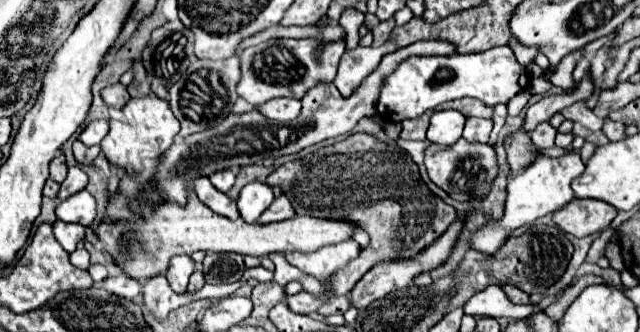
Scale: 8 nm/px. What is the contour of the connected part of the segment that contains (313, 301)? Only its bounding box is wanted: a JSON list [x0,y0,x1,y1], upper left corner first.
[287,292,327,314]

